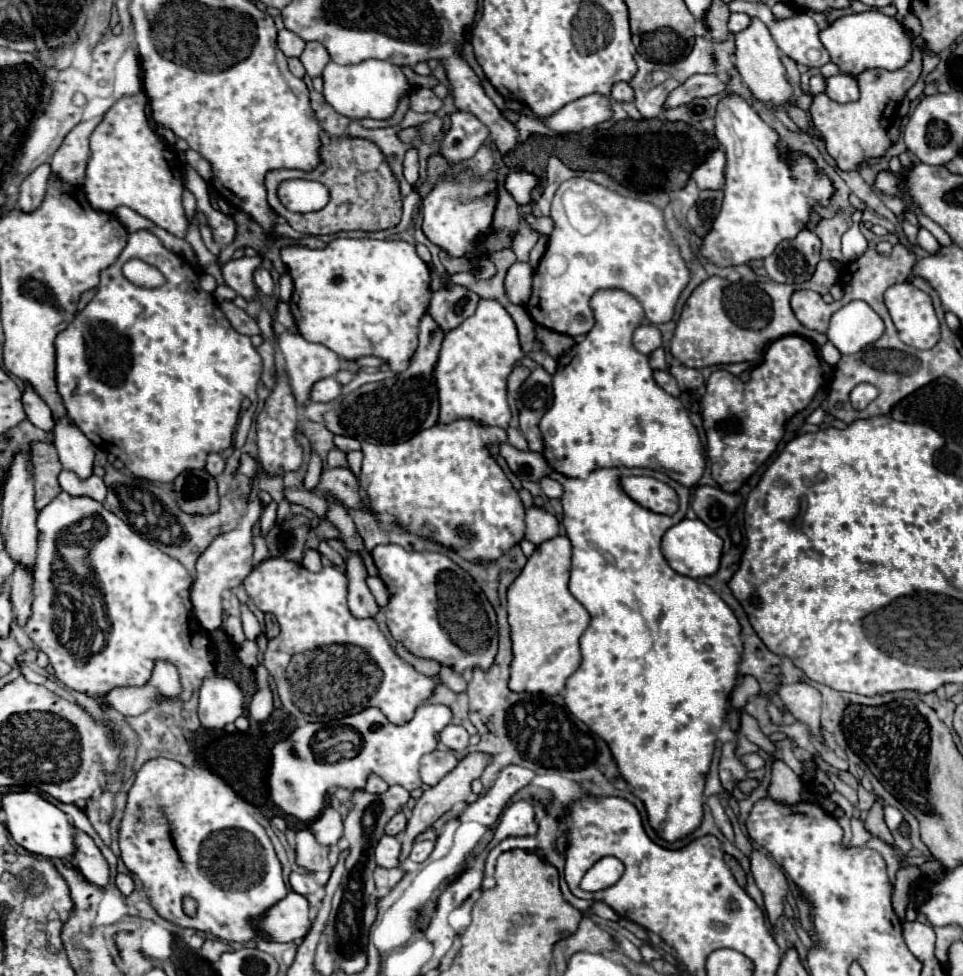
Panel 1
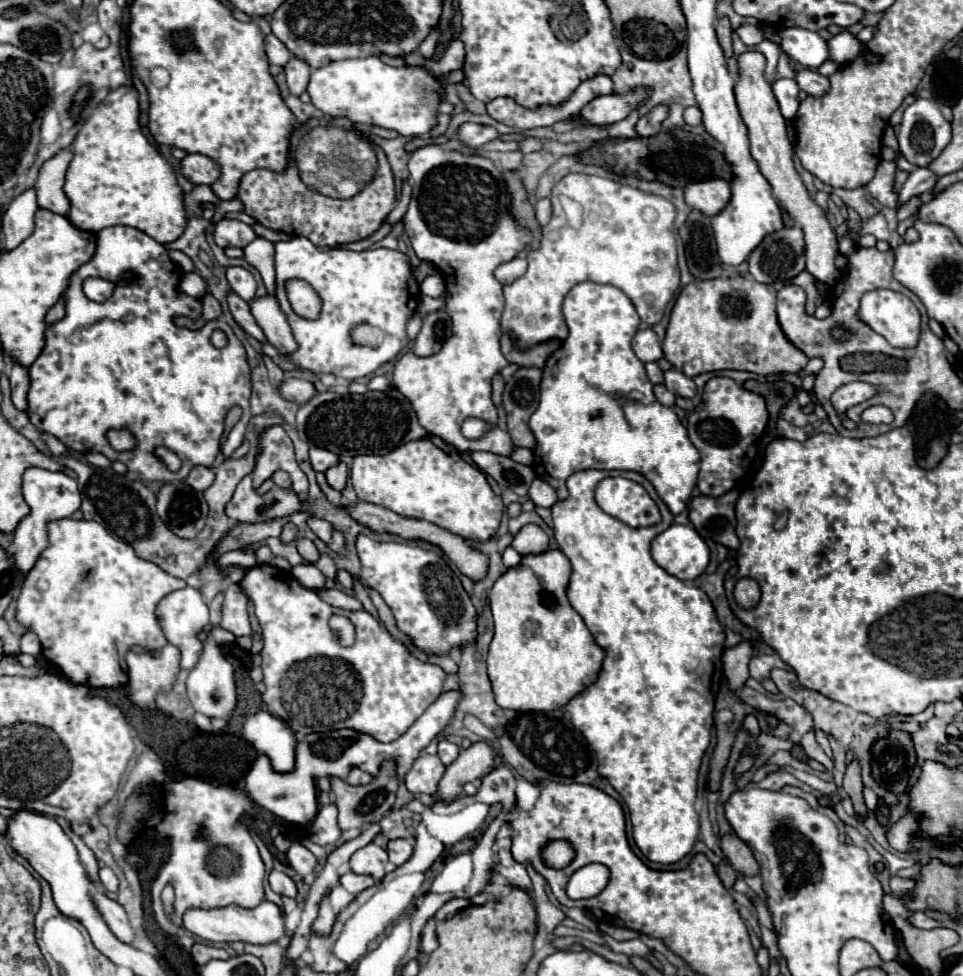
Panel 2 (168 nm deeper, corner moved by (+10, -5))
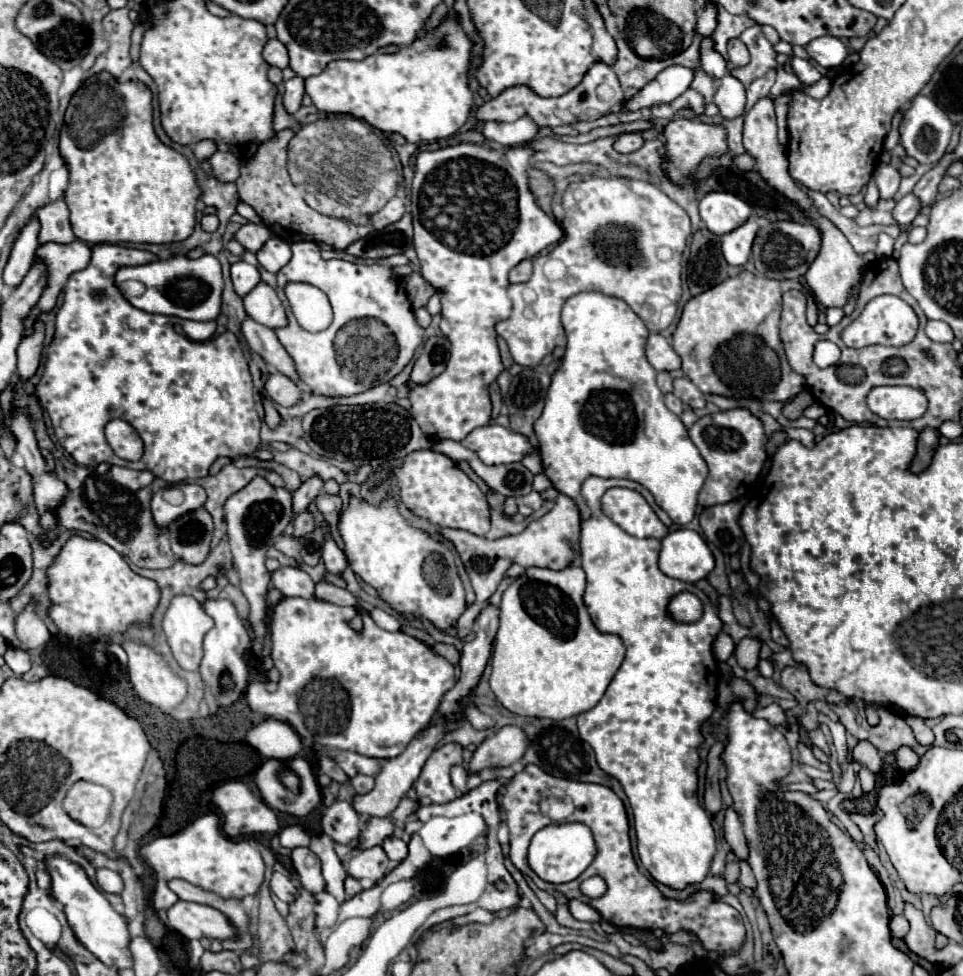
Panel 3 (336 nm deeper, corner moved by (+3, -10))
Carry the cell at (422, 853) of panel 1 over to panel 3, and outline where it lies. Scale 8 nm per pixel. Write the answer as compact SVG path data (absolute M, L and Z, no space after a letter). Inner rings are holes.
M391 836L391 838L387 838L387 840L383 842L383 850L385 850L385 854L387 854L389 860L401 862L401 860L407 856L407 842L405 842L403 838Z

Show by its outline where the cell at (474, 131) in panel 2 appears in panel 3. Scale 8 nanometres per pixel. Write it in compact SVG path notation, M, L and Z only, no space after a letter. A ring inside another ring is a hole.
M521 116L515 122L485 122L483 124L483 136L491 142L497 142L501 146L519 146L533 140L537 134L537 126L529 116Z

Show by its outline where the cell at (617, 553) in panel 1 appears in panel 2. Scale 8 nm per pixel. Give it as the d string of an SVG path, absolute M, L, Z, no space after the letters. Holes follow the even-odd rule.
M588 469L574 473L566 481L566 487L570 493L568 499L552 505L554 537L560 551L572 565L566 595L570 605L584 619L596 645L602 647L606 655L596 681L564 705L564 717L586 737L596 753L598 773L608 779L628 805L632 835L638 849L650 861L670 865L692 851L700 831L698 813L694 809L696 777L702 757L710 745L710 729L714 725L714 685L720 685L722 677L720 665L724 653L724 631L706 593L676 579L674 575L668 575L650 557L650 541L674 523L674 515L644 475L634 471ZM610 475L640 483L656 501L662 521L658 525L634 529L604 513L594 499L594 489Z

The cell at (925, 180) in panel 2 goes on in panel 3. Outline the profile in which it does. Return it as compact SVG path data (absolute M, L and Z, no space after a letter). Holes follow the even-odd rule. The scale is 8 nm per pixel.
M907 194L905 198L901 198L893 208L893 220L897 224L911 224L917 214L919 214L919 204L913 194Z

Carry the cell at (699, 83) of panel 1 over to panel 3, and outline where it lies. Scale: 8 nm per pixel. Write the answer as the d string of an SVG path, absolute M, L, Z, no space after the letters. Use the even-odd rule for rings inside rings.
M621 134L615 142L613 142L613 148L619 152L619 154L631 154L635 150L639 150L643 146L643 138L639 134Z

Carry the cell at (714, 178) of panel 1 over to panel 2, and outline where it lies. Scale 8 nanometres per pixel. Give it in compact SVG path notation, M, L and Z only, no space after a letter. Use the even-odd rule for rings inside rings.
M708 179L708 181L700 181L700 183L692 183L688 187L684 187L684 197L686 203L698 211L706 211L706 215L716 215L718 211L722 211L722 207L730 201L730 185L724 179Z

